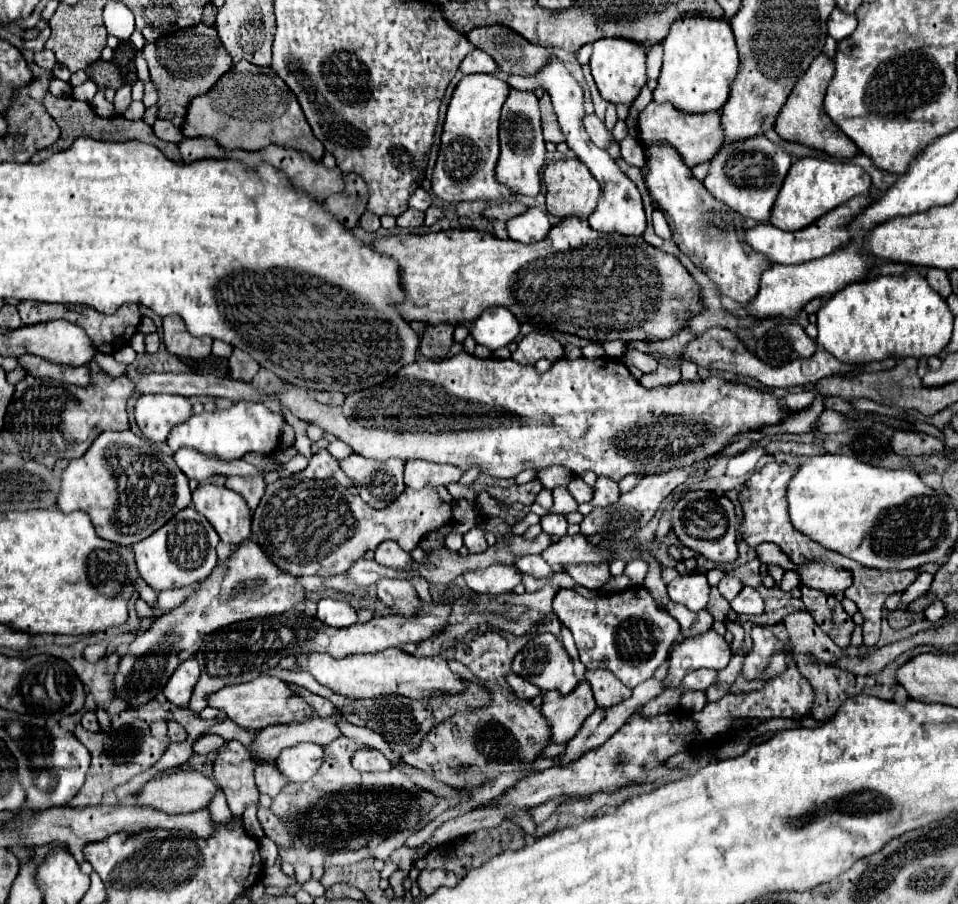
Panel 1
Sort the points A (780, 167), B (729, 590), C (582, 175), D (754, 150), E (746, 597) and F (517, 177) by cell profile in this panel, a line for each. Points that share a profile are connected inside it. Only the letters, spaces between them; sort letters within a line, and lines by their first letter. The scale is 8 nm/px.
A D
B
C
E
F

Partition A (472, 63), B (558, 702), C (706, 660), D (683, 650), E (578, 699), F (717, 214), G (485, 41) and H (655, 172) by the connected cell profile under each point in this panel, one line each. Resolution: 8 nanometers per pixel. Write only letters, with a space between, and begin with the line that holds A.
A
B E
C D
F H
G

